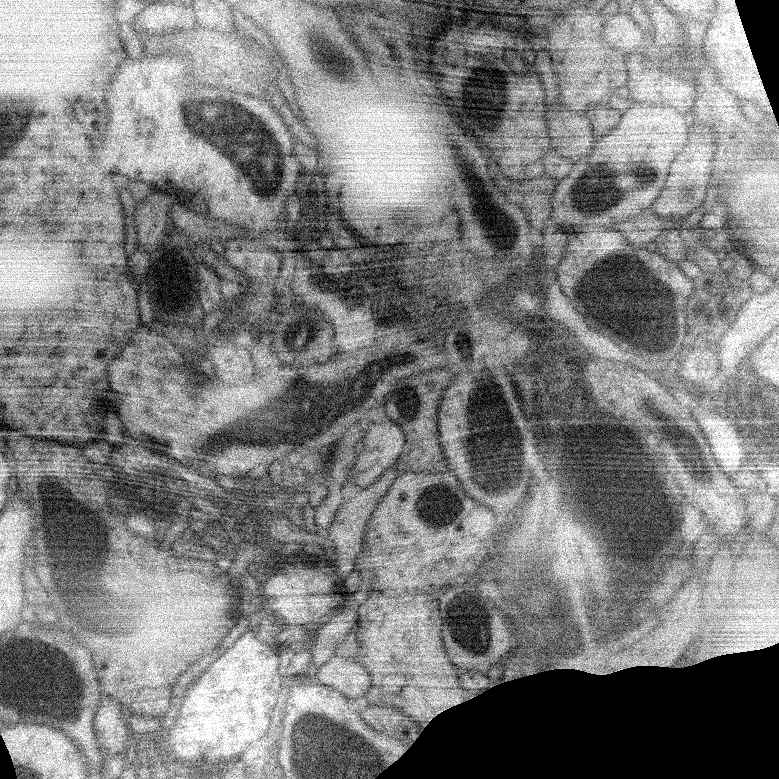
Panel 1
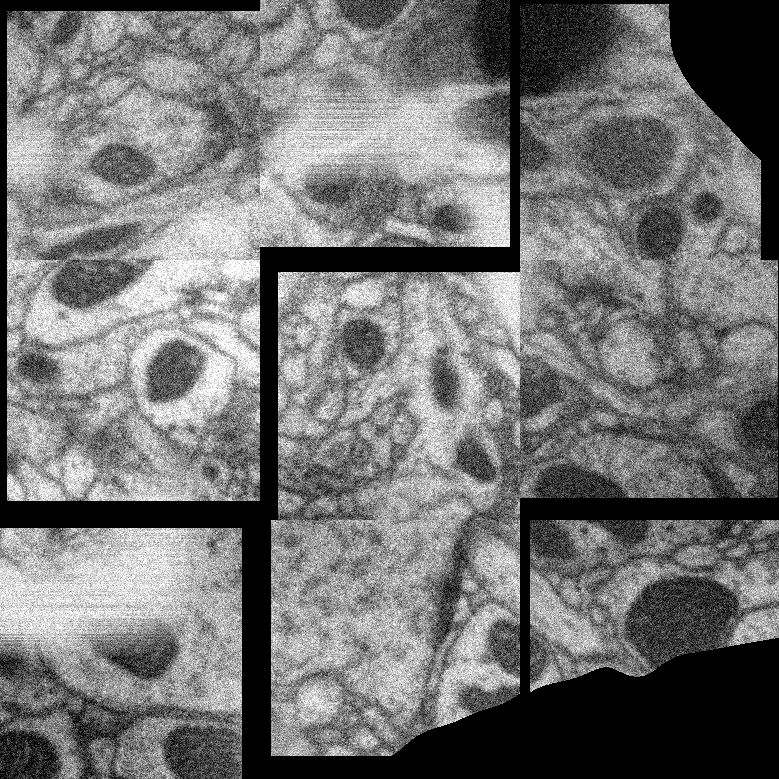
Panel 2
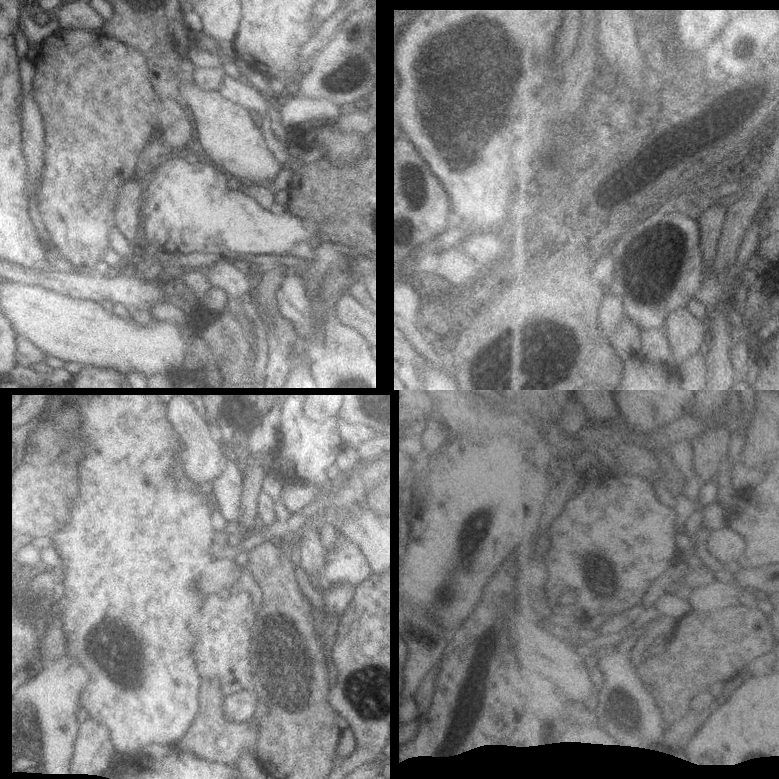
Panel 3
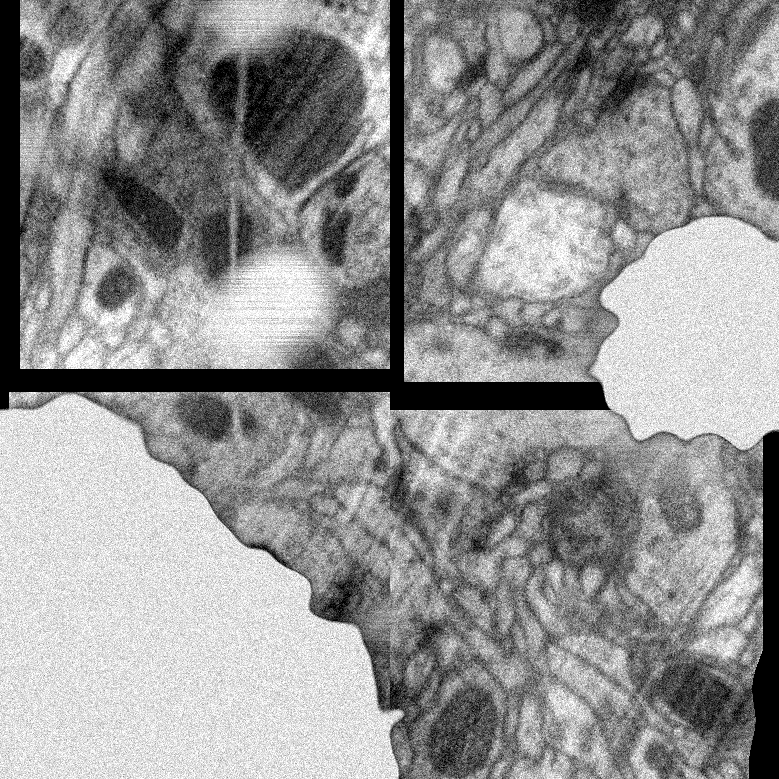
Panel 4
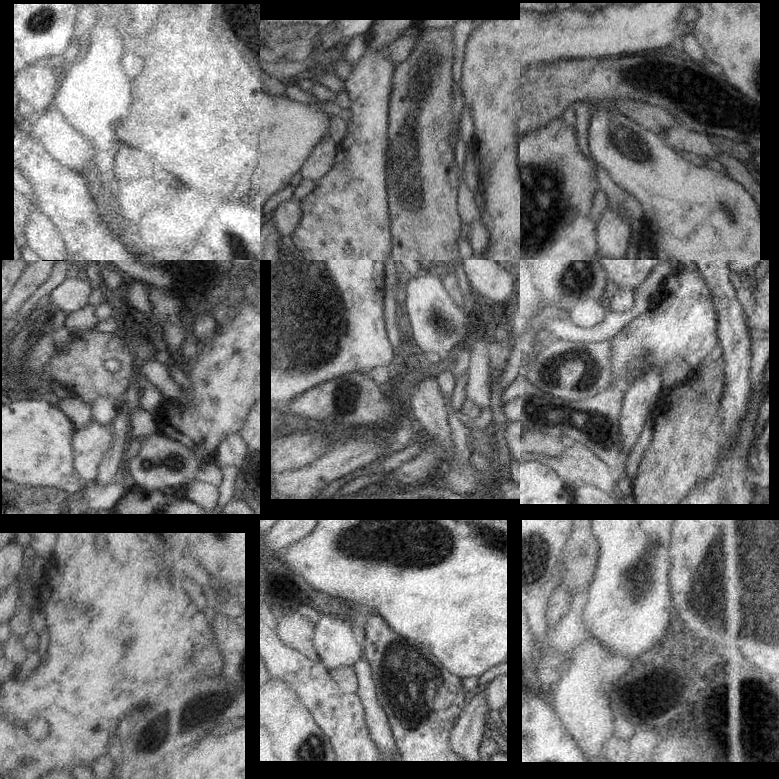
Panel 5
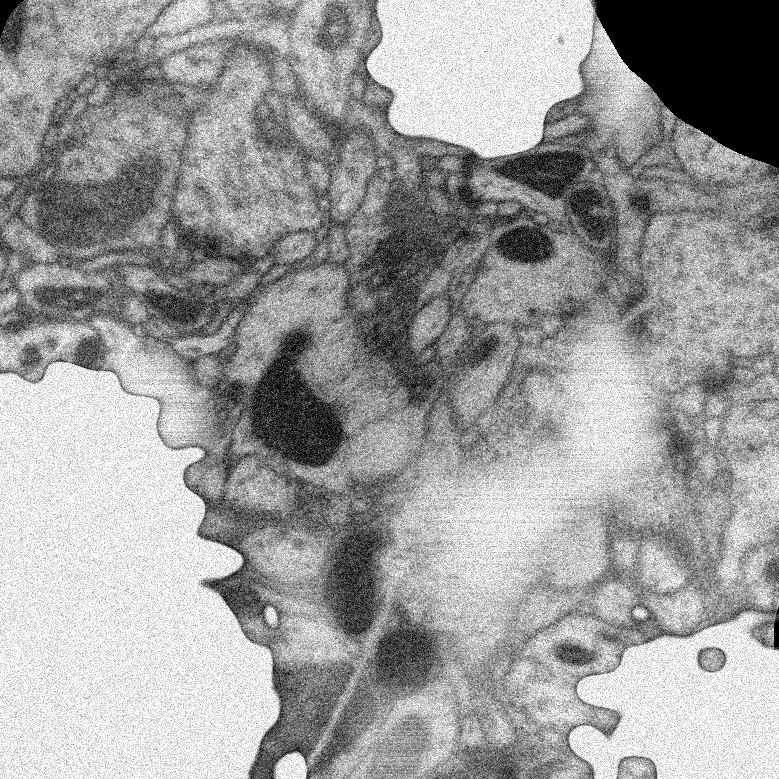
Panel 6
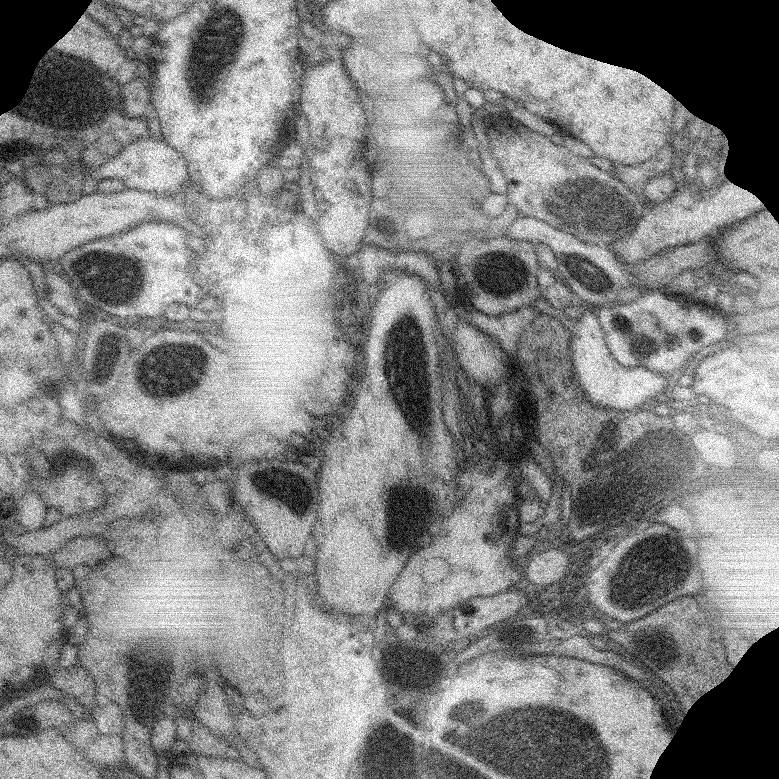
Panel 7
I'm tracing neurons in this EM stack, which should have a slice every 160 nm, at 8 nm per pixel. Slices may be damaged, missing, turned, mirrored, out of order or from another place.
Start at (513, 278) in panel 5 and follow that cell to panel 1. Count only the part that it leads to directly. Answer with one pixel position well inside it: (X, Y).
(341, 673)

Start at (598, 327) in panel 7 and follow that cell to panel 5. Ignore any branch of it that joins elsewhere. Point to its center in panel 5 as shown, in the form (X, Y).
(26, 439)

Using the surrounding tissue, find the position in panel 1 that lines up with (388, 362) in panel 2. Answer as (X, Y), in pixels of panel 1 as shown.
(294, 359)

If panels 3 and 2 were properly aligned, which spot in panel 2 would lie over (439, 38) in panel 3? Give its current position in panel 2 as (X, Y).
(680, 179)

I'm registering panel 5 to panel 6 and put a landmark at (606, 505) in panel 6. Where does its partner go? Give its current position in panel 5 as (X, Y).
(102, 155)

